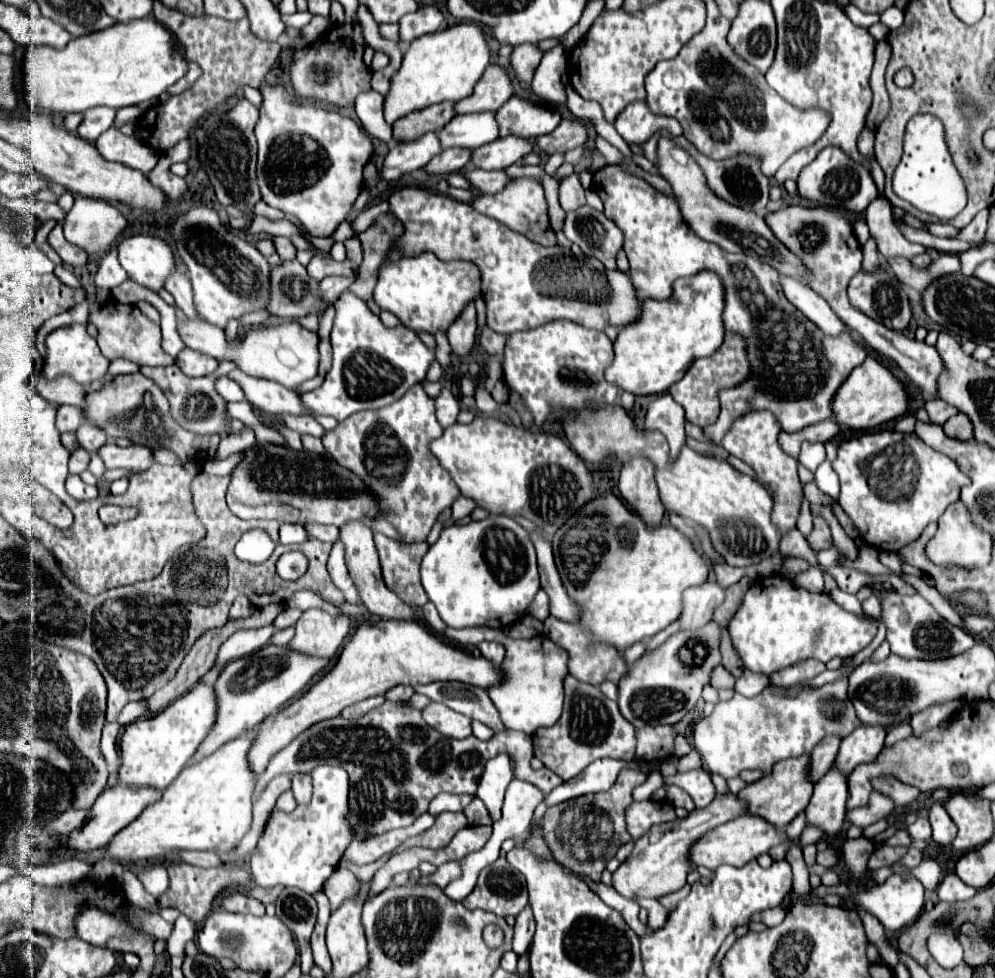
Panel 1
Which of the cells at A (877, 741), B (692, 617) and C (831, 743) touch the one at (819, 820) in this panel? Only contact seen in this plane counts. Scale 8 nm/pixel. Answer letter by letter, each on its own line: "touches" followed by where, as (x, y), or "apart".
A: touches (840, 770)
B: apart
C: touches (824, 773)

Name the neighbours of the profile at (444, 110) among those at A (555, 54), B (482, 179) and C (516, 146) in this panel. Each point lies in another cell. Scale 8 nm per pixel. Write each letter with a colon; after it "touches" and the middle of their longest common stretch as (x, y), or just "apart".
A: apart
B: apart
C: apart

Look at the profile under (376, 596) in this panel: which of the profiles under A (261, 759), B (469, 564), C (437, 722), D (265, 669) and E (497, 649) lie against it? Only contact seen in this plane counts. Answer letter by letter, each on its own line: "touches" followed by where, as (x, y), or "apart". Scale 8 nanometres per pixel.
A: touches (394, 619)
B: apart
C: apart
D: apart
E: apart

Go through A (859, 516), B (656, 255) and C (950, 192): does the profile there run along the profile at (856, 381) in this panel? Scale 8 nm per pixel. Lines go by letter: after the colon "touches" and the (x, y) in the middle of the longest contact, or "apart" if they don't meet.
A: touches (872, 430)
B: touches (843, 382)
C: apart

